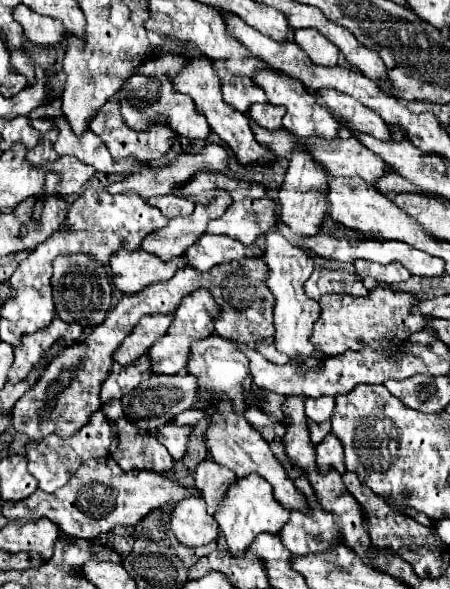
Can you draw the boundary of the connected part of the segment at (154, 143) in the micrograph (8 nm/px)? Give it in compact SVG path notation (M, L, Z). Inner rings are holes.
M107 102L101 112L97 112L97 116L93 118L93 122L89 124L91 132L95 132L103 144L107 146L107 150L111 152L113 160L121 160L121 158L127 158L127 156L133 156L141 162L155 162L159 156L163 156L171 144L175 142L175 134L171 130L167 130L165 126L151 126L149 130L145 132L133 132L129 130L125 124L123 124L123 118L121 118L121 112L119 112L119 104L117 102Z

